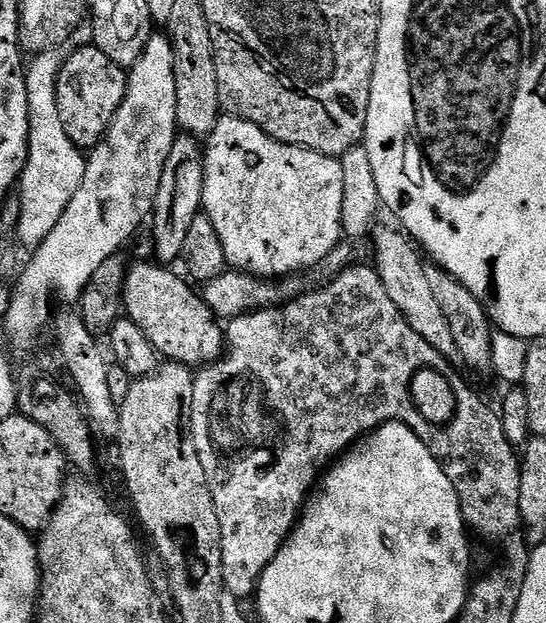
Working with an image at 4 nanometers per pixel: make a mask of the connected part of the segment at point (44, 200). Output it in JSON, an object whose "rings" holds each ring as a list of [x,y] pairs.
{"rings":[[[62,47],[40,51],[33,54],[31,61],[34,62],[31,65],[29,62],[24,73],[30,112],[30,146],[26,166],[16,186],[16,197],[18,193],[18,237],[30,251],[37,249],[48,235],[52,235],[52,227],[56,227],[56,223],[60,223],[60,215],[68,211],[68,203],[72,203],[72,195],[76,195],[86,170],[83,150],[68,139],[68,131],[64,131],[64,123],[60,123],[60,111],[56,107],[54,85],[67,56],[67,50]]]}

